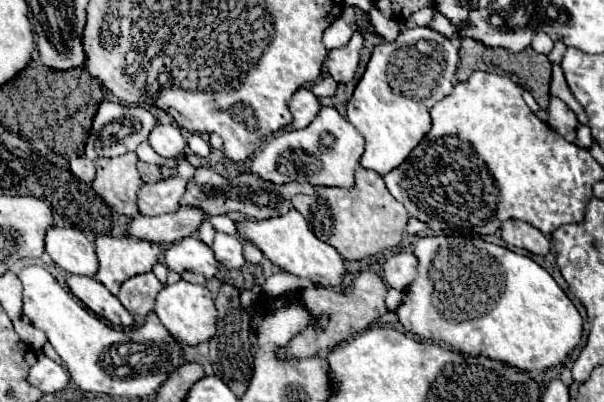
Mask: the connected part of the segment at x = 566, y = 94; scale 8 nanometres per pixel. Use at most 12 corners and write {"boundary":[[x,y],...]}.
{"boundary":[[552,63],[550,95],[562,99],[580,119],[588,123],[582,105],[570,93],[562,69]]}

